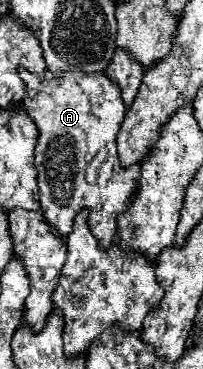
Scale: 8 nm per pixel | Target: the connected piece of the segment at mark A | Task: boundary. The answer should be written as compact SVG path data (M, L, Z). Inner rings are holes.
M20 69L20 79L26 83L22 103L38 129L34 165L38 169L40 205L46 221L52 223L60 235L68 235L76 213L88 207L90 231L96 233L100 245L110 245L118 233L116 217L128 209L140 181L140 163L124 167L116 149L116 133L126 113L126 105L120 101L120 87L116 81L108 81L106 71L68 71L48 79ZM100 149L108 149L108 157L100 167L100 181L90 185L86 181L86 167Z

